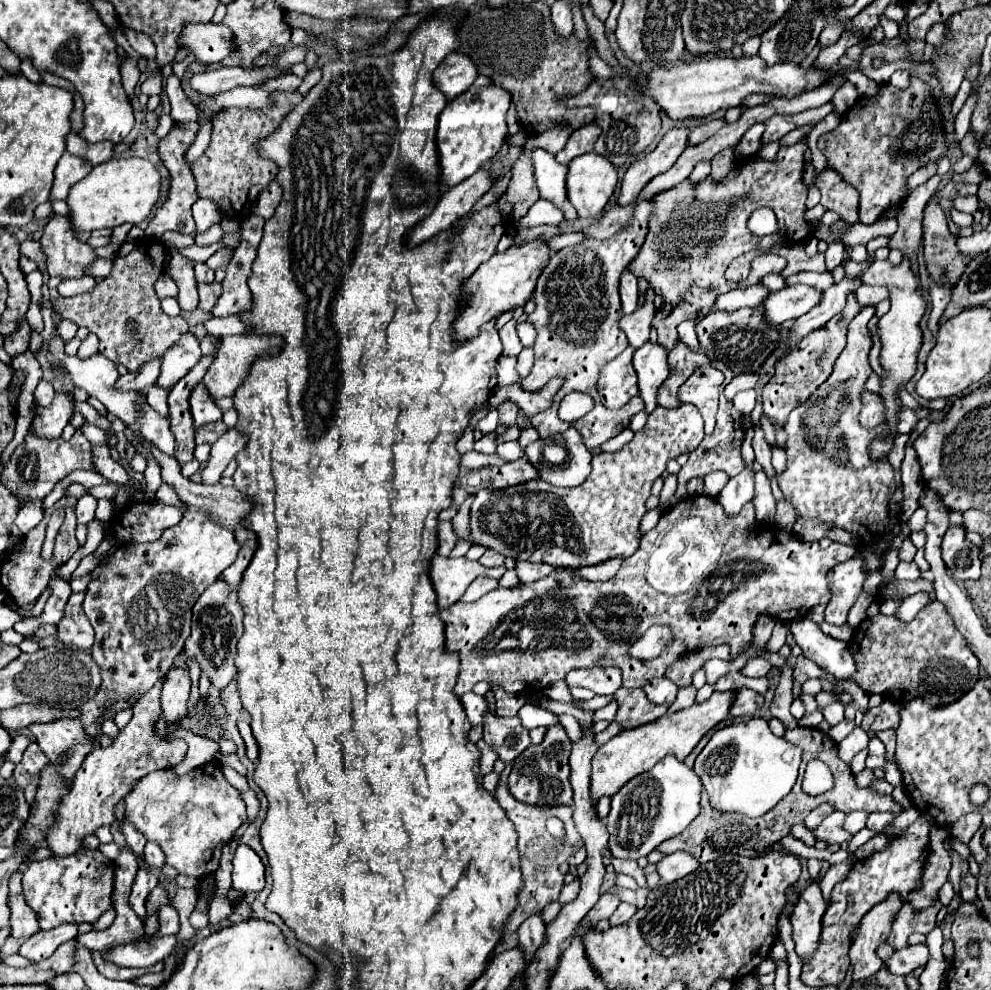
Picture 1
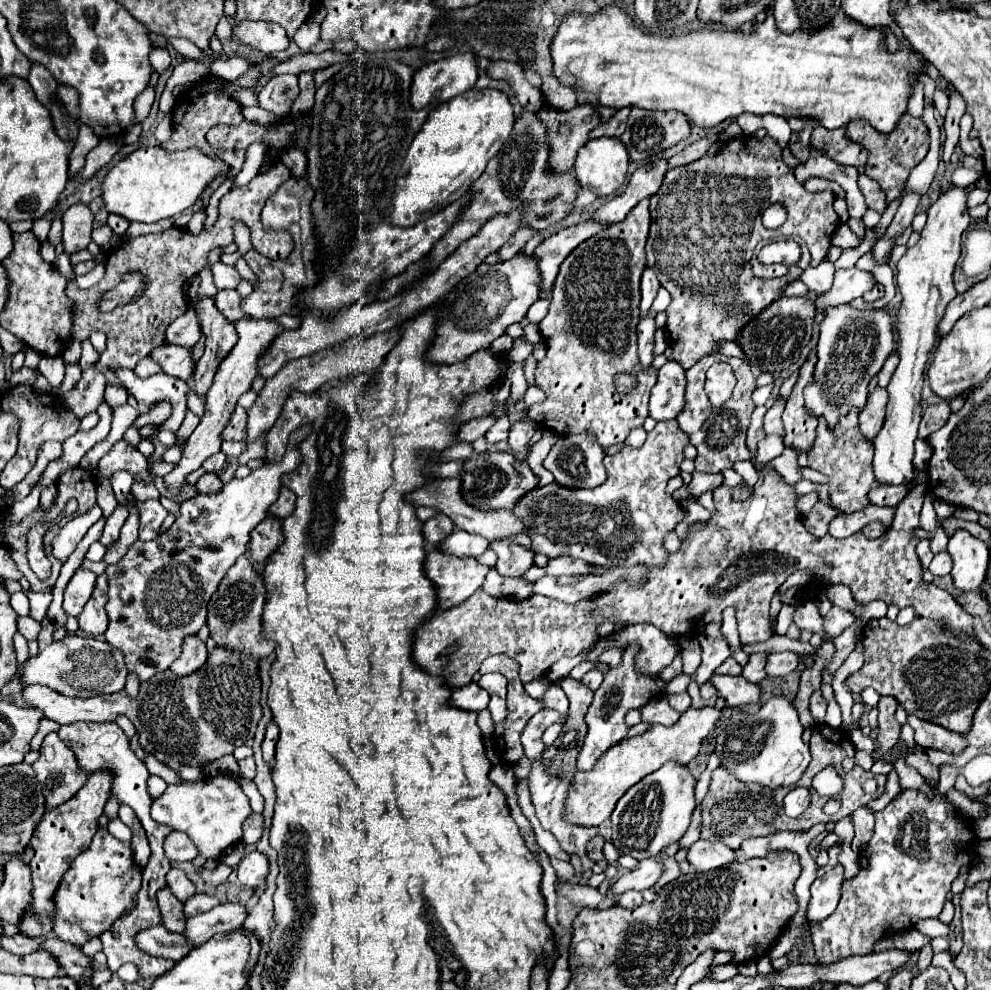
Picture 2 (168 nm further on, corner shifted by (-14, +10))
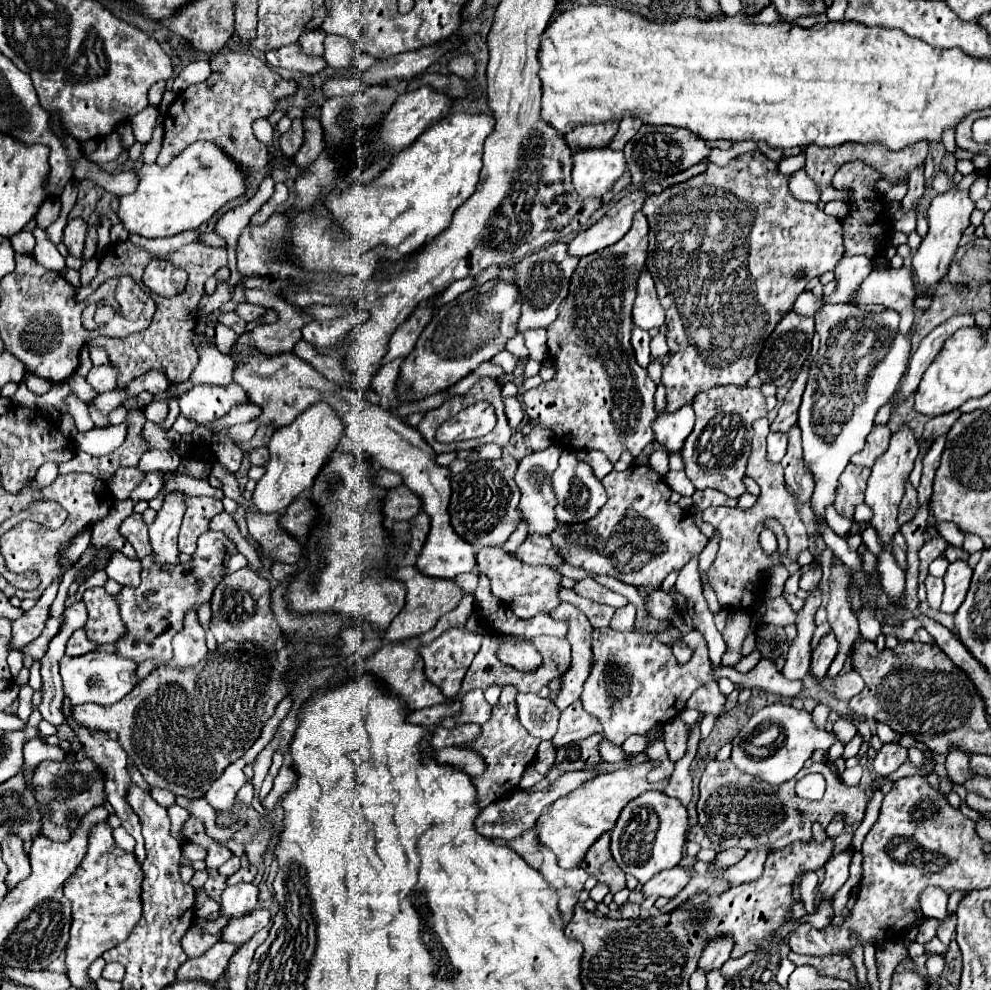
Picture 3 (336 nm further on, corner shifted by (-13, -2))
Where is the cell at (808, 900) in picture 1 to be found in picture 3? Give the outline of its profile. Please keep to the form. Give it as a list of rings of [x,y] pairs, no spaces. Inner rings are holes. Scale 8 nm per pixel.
[[[843,851],[825,863],[825,879],[819,885],[821,901],[833,901],[835,893],[849,877],[849,861],[851,861],[851,853]]]

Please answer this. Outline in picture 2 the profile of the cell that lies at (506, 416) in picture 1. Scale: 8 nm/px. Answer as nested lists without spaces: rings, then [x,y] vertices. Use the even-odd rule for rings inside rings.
[[[518,421],[518,423],[512,425],[508,443],[510,443],[514,459],[518,459],[518,461],[528,459],[528,453],[530,453],[530,447],[532,447],[530,439],[532,439],[536,427],[538,427],[538,423],[534,423],[534,421]]]

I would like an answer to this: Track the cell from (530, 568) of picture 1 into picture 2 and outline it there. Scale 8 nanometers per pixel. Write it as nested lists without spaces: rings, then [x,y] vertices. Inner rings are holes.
[[[558,557],[558,559],[550,559],[546,573],[552,577],[560,577],[560,575],[588,575],[588,573],[596,573],[598,567],[588,565],[582,559],[572,559],[572,557]]]

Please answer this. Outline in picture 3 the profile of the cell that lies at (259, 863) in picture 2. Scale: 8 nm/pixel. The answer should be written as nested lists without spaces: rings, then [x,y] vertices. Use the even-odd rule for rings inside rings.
[[[239,883],[227,887],[221,895],[221,915],[225,917],[243,917],[249,913],[259,899],[259,887],[255,883]]]

